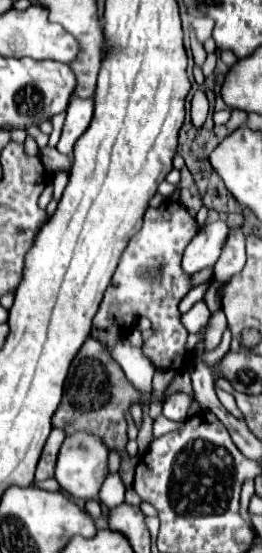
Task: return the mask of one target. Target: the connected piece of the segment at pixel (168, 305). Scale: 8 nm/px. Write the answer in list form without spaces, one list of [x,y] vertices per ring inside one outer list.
[[[164,201],[160,207],[148,207],[144,213],[142,229],[128,241],[110,287],[104,293],[100,309],[92,321],[90,337],[106,345],[112,351],[114,341],[124,339],[132,331],[132,323],[138,315],[146,315],[152,327],[158,331],[148,345],[154,345],[152,365],[160,369],[182,369],[186,353],[188,331],[180,321],[178,305],[182,297],[192,289],[190,275],[182,269],[182,253],[186,245],[200,231],[196,219],[186,211],[182,203]]]

